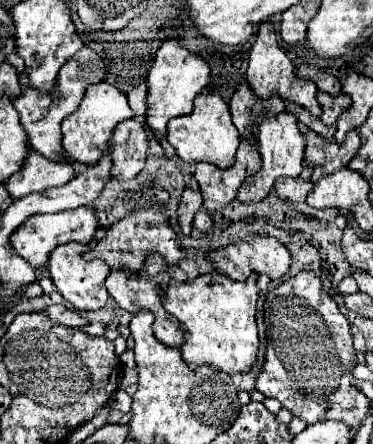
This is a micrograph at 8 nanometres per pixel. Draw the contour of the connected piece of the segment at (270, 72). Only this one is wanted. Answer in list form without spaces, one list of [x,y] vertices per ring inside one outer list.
[[[264,21],[258,29],[256,43],[250,49],[250,59],[248,59],[248,71],[246,71],[246,81],[250,83],[252,91],[258,97],[270,97],[272,93],[278,93],[282,99],[290,99],[302,107],[306,107],[314,117],[320,117],[320,103],[316,101],[316,83],[310,79],[300,79],[296,75],[294,63],[288,59],[284,49],[280,49],[274,25],[270,21]]]

